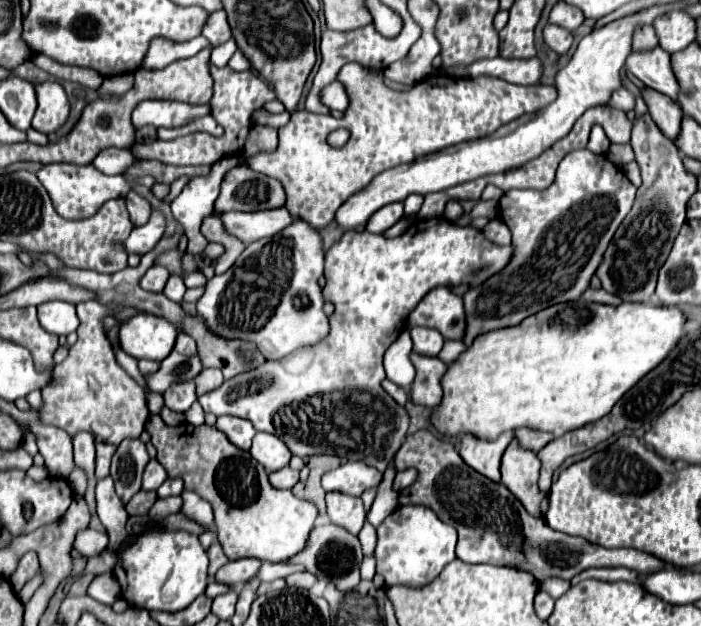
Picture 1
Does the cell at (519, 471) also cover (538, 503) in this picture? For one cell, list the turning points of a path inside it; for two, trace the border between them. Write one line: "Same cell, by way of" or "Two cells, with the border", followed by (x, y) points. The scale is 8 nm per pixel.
Same cell, by way of (523, 488)

